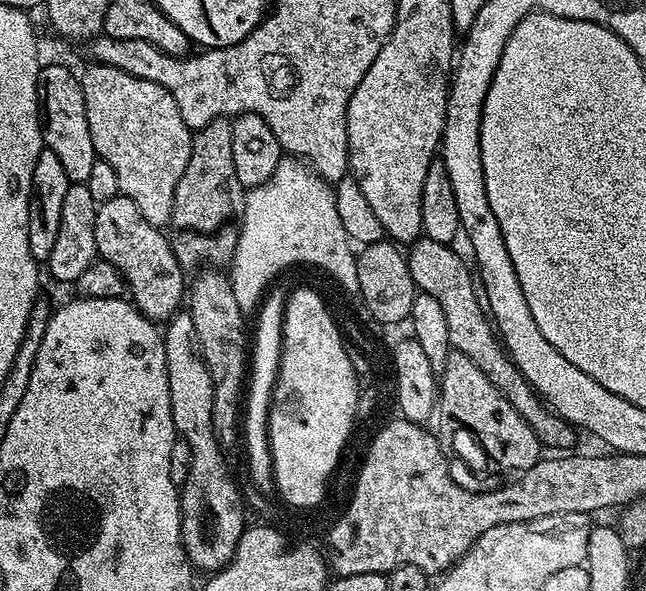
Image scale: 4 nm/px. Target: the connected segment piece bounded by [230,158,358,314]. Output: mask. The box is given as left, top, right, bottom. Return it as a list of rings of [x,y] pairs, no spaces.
[[[284,158],[270,179],[245,195],[244,214],[239,223],[240,237],[236,254],[230,261],[230,279],[234,299],[246,314],[257,311],[277,268],[289,261],[319,261],[336,272],[348,288],[356,288],[356,256],[354,248],[352,252],[348,245],[348,232],[344,229],[332,188],[329,181],[313,172],[303,160]]]

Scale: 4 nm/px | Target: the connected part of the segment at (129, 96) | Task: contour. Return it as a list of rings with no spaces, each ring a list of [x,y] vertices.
[[[89,63],[85,72],[79,73],[82,98],[86,102],[86,122],[90,122],[90,138],[99,159],[106,161],[118,178],[120,195],[130,198],[138,206],[138,214],[150,222],[150,226],[164,230],[172,223],[174,190],[178,190],[178,178],[186,174],[190,162],[193,129],[182,122],[178,102],[162,86],[146,82],[146,78],[134,78],[126,70],[118,70],[109,64]]]

